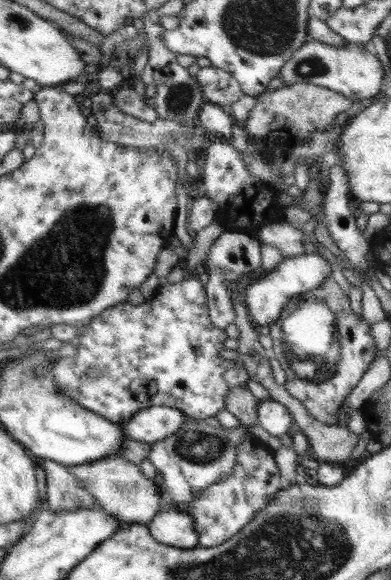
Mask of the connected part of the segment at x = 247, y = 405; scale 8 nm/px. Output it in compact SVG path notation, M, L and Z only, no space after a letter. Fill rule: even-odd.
M246 385L232 386L225 399L226 411L230 411L241 423L241 427L257 423L257 407L259 400L250 392Z

